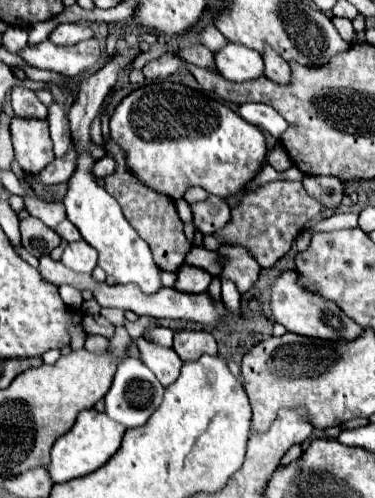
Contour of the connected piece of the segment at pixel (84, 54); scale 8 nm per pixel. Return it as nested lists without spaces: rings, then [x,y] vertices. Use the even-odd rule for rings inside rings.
[[[94,38],[82,40],[76,46],[56,46],[50,40],[40,42],[38,46],[26,46],[20,56],[30,66],[52,70],[66,76],[80,76],[86,70],[92,70],[100,58],[100,48]]]

